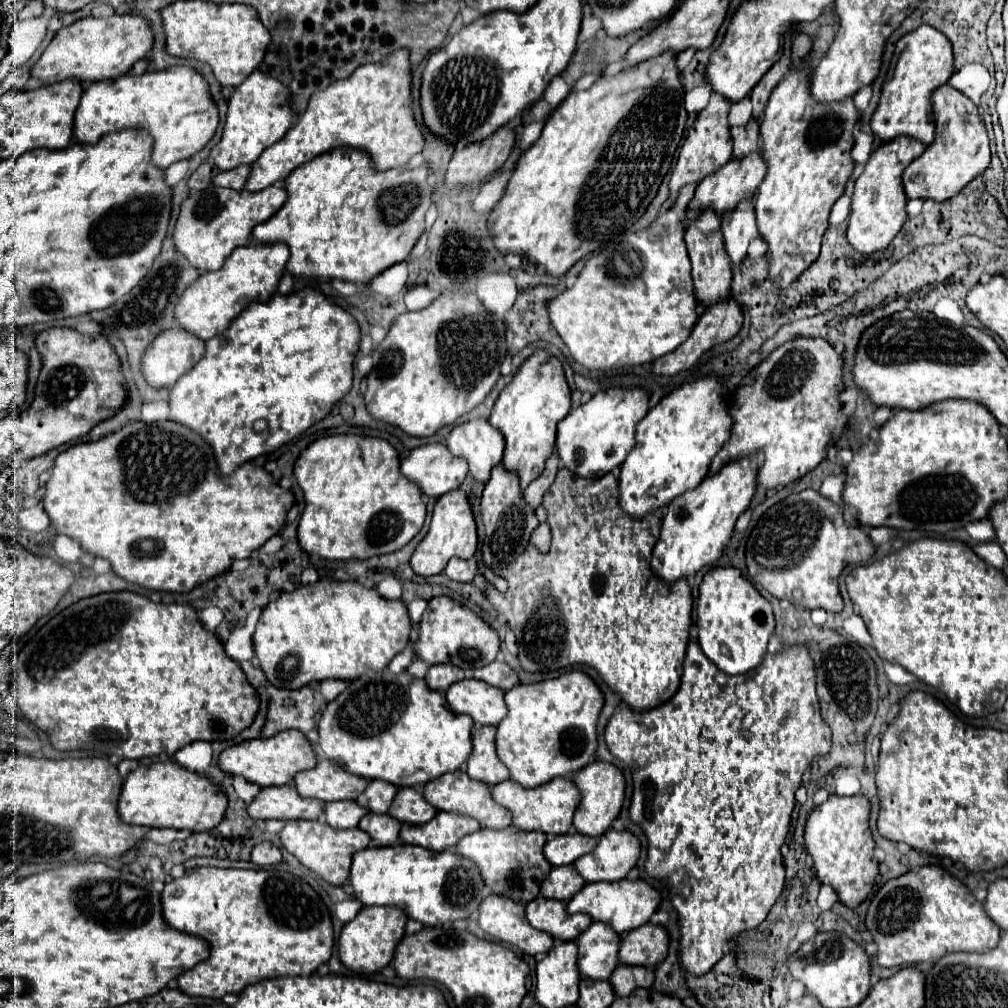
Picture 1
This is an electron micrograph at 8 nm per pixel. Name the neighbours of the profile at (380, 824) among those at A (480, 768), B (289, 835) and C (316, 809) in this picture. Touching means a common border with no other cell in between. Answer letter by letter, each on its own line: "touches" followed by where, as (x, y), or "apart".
A: apart
B: touches (364, 831)
C: apart

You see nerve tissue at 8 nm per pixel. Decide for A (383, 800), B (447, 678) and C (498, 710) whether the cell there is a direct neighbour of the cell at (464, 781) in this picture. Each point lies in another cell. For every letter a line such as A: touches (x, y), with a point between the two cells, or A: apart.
A: apart
B: apart
C: apart

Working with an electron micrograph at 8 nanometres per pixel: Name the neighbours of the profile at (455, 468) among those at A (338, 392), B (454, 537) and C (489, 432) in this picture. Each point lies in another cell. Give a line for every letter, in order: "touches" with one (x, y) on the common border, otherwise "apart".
A: apart
B: touches (447, 492)
C: touches (457, 455)

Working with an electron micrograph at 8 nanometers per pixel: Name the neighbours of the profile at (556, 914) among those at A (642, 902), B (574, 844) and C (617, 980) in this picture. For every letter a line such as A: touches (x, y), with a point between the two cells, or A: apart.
A: touches (578, 912)
B: apart
C: apart

